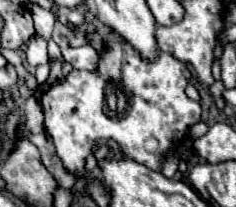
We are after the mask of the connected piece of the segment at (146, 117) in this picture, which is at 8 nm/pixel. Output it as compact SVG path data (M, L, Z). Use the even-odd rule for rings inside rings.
M109 31L103 35L103 51L99 53L95 71L73 69L63 81L43 93L41 107L45 113L45 131L51 135L63 165L77 175L83 175L85 159L97 139L113 139L121 145L127 159L161 171L163 157L187 135L189 127L201 119L201 105L185 95L189 79L189 67L173 59L173 55L161 51L153 63L145 63L125 39ZM109 81L115 81L119 87L135 87L137 101L123 119L109 119L105 103L105 87ZM137 87L149 87L149 91Z

